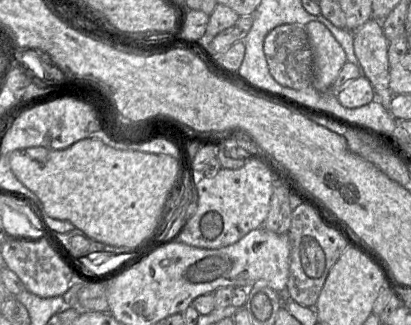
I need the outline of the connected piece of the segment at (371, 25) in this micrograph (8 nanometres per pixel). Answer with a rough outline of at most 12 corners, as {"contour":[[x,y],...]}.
{"contour":[[382,21],[351,32],[361,76],[390,112],[389,42]]}

